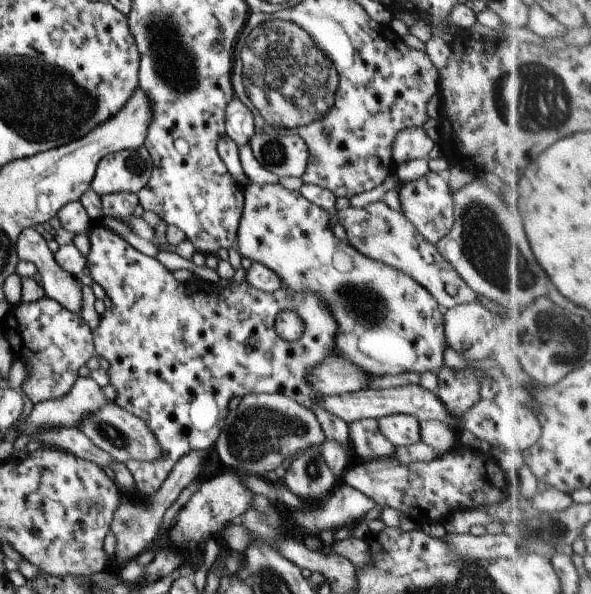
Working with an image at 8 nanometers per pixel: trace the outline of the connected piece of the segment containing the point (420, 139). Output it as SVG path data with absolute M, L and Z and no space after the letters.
M411 127L403 129L398 132L398 135L394 138L394 145L392 145L392 159L399 165L405 161L415 159L429 160L428 153L432 151L435 142L428 136L422 127Z

